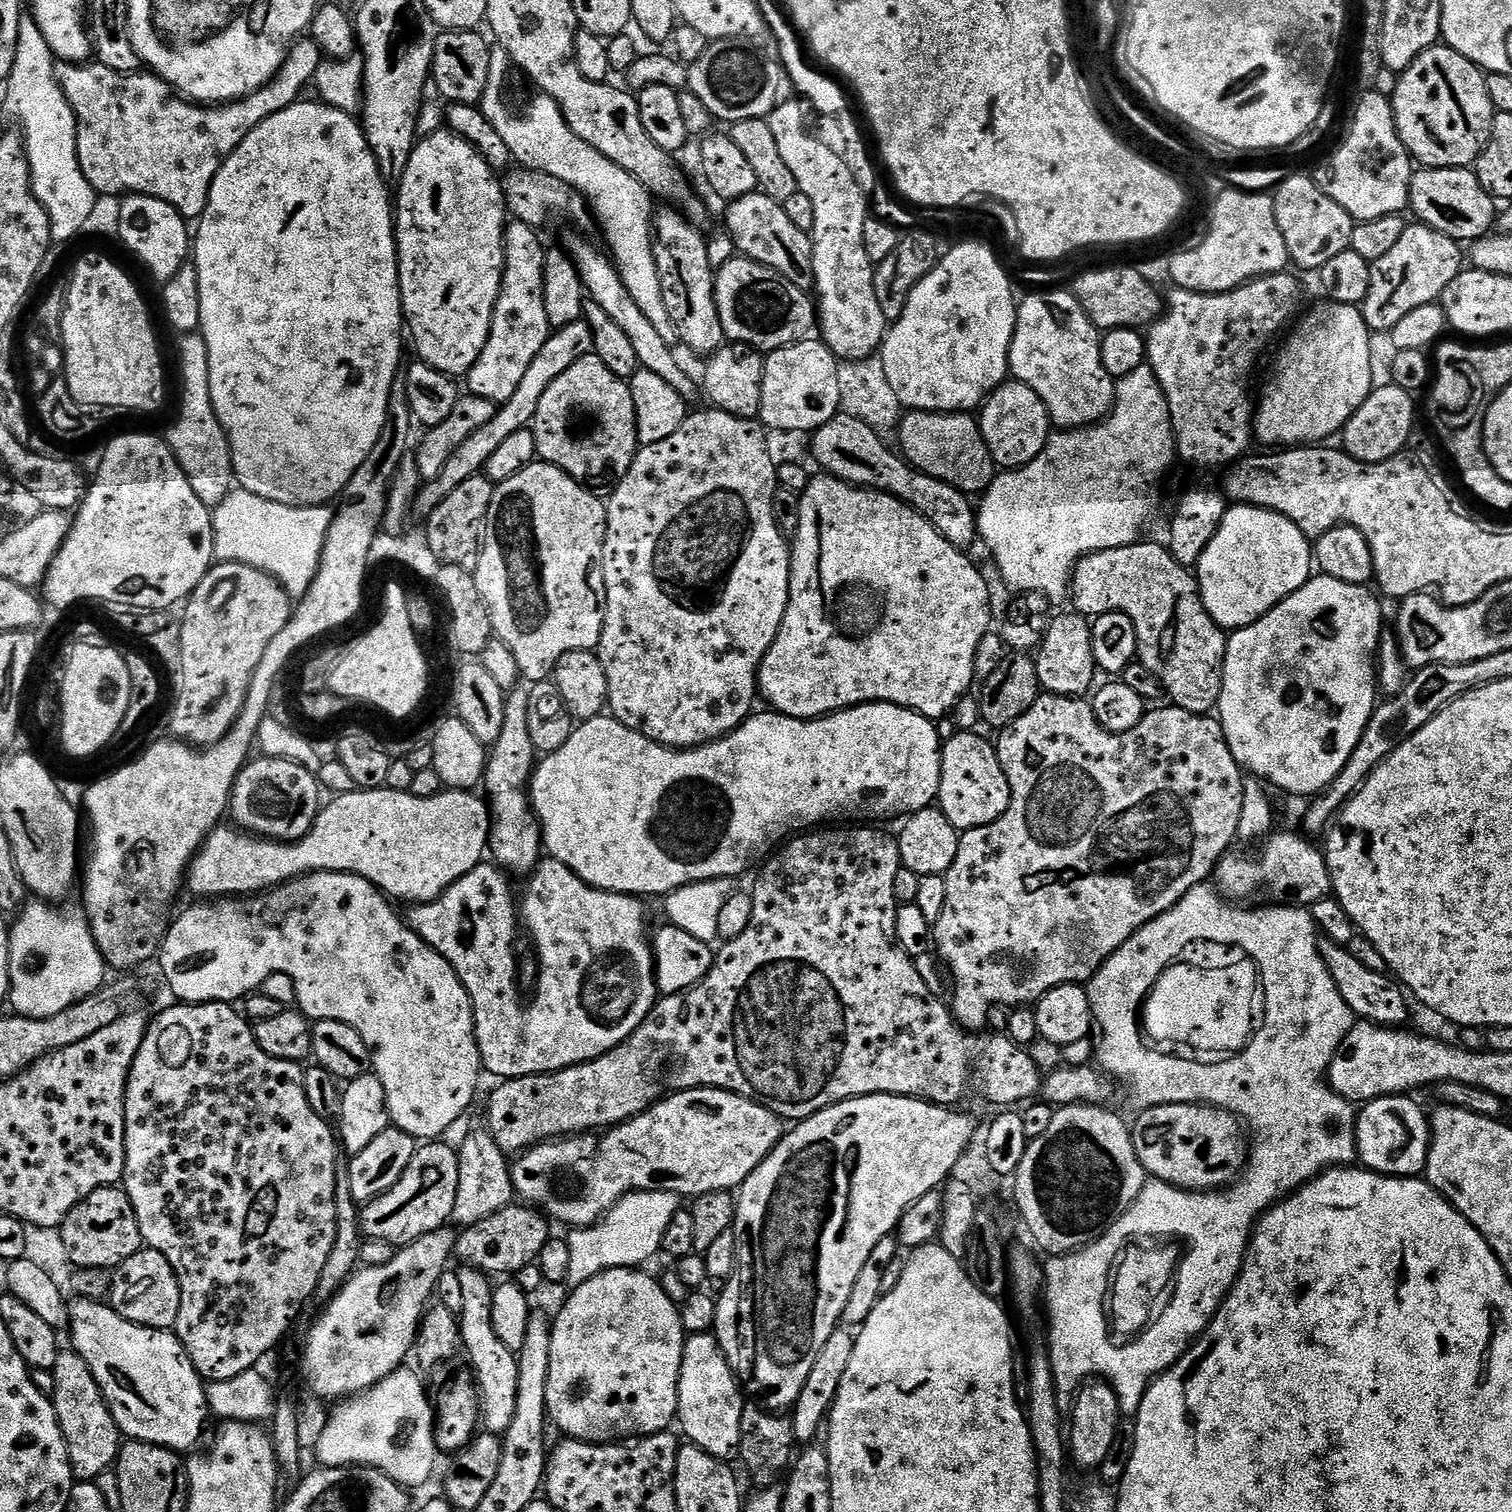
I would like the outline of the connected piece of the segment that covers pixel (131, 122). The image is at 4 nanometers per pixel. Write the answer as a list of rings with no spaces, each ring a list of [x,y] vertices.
[[[301,38],[288,49],[284,65],[266,86],[231,104],[215,106],[193,104],[177,96],[161,76],[148,70],[119,72],[99,62],[61,63],[58,75],[62,90],[76,115],[76,141],[80,147],[82,174],[86,174],[86,182],[90,182],[101,197],[123,198],[129,194],[153,196],[174,206],[185,221],[199,221],[208,205],[210,186],[228,155],[241,144],[246,134],[250,134],[250,130],[301,99],[300,91],[313,83],[321,61],[322,53],[315,40]]]

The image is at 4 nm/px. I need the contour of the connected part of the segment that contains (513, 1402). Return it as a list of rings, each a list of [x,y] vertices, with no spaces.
[[[464,1266],[458,1271],[460,1287],[462,1287],[462,1310],[458,1314],[460,1326],[460,1338],[463,1355],[468,1355],[470,1371],[474,1377],[474,1383],[478,1389],[480,1398],[480,1415],[482,1424],[487,1431],[493,1434],[502,1434],[510,1426],[514,1418],[514,1406],[518,1406],[518,1356],[502,1343],[502,1338],[494,1334],[492,1329],[492,1294],[493,1285],[489,1284],[489,1277],[480,1270]]]

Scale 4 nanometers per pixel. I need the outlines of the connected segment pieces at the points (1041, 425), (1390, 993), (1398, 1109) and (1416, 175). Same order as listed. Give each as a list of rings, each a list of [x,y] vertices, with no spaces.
[[[1019,382],[1001,384],[979,409],[978,423],[992,455],[992,463],[1004,470],[1025,468],[1030,461],[1038,458],[1038,454],[1042,454],[1049,436],[1054,432],[1042,398],[1038,398],[1030,386]]]
[[[1320,938],[1317,939],[1316,945],[1322,962],[1326,962],[1326,970],[1330,970],[1330,978],[1334,978],[1334,986],[1338,986],[1338,994],[1342,994],[1346,1006],[1350,1006],[1353,1017],[1370,1024],[1383,1024],[1385,1028],[1407,1025],[1404,1023],[1408,1020],[1409,997],[1391,975],[1362,966],[1362,962],[1358,962],[1358,958],[1354,958],[1354,954],[1343,944]]]
[[[1408,1094],[1383,1096],[1369,1100],[1359,1109],[1356,1121],[1356,1150],[1363,1167],[1383,1176],[1416,1178],[1428,1164],[1428,1146],[1432,1143],[1430,1116]]]
[[[1421,167],[1413,171],[1410,208],[1416,211],[1415,219],[1419,223],[1459,242],[1481,240],[1497,227],[1497,201],[1485,190],[1471,167]]]

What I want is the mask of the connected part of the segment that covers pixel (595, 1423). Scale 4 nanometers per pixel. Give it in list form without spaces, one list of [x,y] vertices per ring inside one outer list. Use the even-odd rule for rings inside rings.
[[[611,1268],[600,1272],[594,1278],[581,1280],[568,1296],[568,1301],[560,1308],[560,1313],[552,1320],[552,1337],[550,1338],[550,1370],[546,1382],[546,1412],[558,1427],[564,1431],[565,1437],[573,1440],[587,1440],[589,1442],[624,1442],[629,1438],[643,1438],[653,1436],[673,1427],[678,1416],[680,1403],[678,1390],[680,1389],[680,1371],[684,1357],[684,1342],[686,1333],[680,1321],[680,1310],[677,1301],[668,1297],[668,1292],[652,1276],[647,1276],[644,1270],[635,1268]]]

